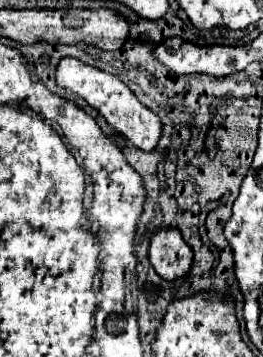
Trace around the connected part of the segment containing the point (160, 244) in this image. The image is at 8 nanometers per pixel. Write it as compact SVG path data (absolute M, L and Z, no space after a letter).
M161 228L151 236L149 260L163 280L177 280L189 274L193 250L177 228Z

